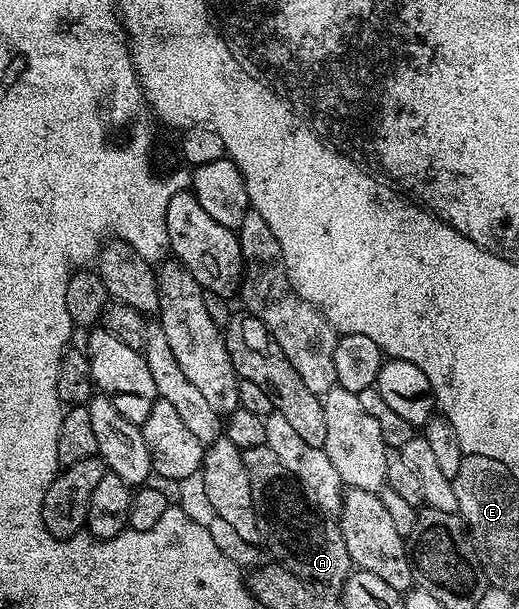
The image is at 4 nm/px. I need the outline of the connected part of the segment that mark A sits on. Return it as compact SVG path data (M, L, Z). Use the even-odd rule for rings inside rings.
M263 443L241 449L241 457L247 478L251 478L251 498L264 547L269 547L286 570L295 574L295 578L299 578L314 592L340 593L354 567L353 559L347 554L347 542L343 542L340 527L328 528L325 525L328 523L309 507L297 481L290 476L287 466L279 462L275 450Z

